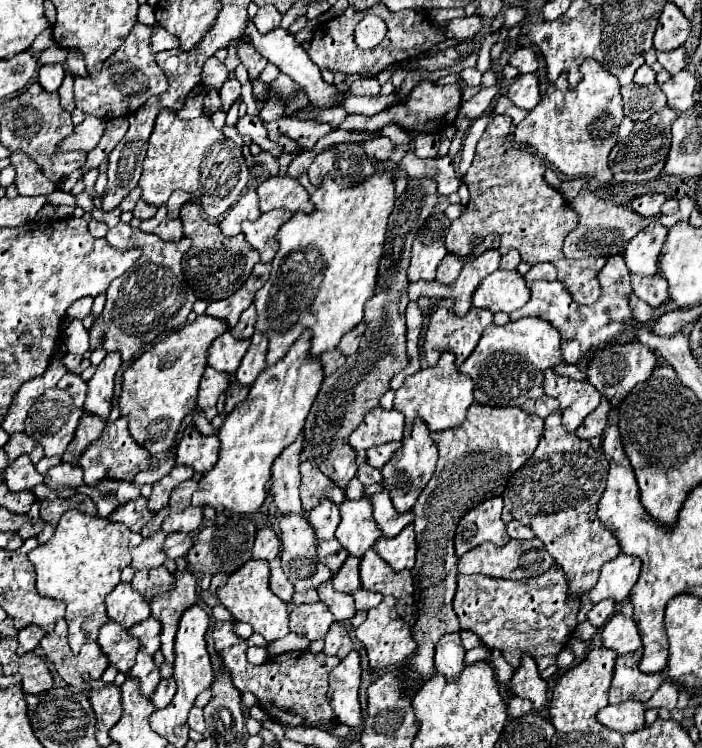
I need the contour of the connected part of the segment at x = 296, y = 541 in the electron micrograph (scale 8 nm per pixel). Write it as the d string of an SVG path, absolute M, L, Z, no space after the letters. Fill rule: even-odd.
M285 515L279 523L281 531L281 567L295 591L317 589L331 579L331 571L317 561L315 533L305 517Z

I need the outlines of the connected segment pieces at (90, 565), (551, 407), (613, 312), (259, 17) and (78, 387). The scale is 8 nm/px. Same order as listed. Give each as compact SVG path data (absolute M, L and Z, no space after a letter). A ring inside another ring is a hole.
M71 509L59 519L51 541L29 553L29 561L37 573L37 593L41 597L59 599L67 605L65 621L69 625L69 647L73 653L79 653L83 643L95 641L101 625L107 623L103 599L121 581L119 575L131 563L131 551L141 539L141 533L131 531L123 523L113 523Z
M543 395L543 397L539 397L539 399L529 399L527 403L521 405L521 409L545 419L547 415L551 415L551 413L555 413L555 411L559 409L559 401L557 401L555 397Z
M611 255L605 263L605 267L599 273L599 283L601 283L601 297L595 305L583 307L577 305L569 291L563 287L563 283L549 283L549 281L533 281L531 283L531 299L523 305L523 309L513 311L509 317L513 321L521 317L539 317L549 321L557 331L561 333L561 353L565 363L577 365L581 361L587 361L593 351L607 343L615 343L617 337L633 327L633 311L629 307L629 297L633 295L631 291L631 273L625 265L623 255Z
M273 5L259 7L257 15L253 17L253 23L255 23L259 33L267 33L267 31L279 27L279 21L281 21L281 13Z
M67 373L67 375L63 375L63 377L59 379L57 387L63 389L63 391L67 391L67 393L73 397L75 407L83 407L83 403L85 403L85 395L87 395L87 383L85 383L79 375L75 375L75 373Z

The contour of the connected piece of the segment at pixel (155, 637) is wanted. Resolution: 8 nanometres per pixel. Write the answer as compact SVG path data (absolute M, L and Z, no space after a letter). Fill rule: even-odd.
M149 617L143 623L135 625L129 629L129 633L139 639L141 647L145 647L149 651L149 655L155 655L159 651L159 621Z

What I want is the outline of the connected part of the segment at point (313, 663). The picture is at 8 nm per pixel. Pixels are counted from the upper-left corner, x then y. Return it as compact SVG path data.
M233 619L215 623L213 637L215 647L223 657L225 667L231 671L233 685L241 693L253 693L261 705L261 709L277 721L285 731L293 727L317 727L321 731L331 731L335 727L335 713L327 701L327 675L329 671L341 661L339 657L329 657L325 653L311 653L311 651L291 651L277 657L267 659L263 665L251 665L247 661L247 643L245 639L233 633Z

